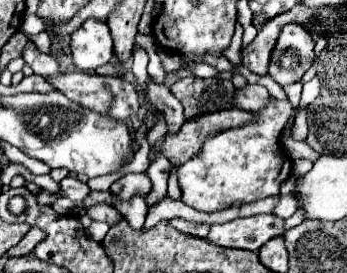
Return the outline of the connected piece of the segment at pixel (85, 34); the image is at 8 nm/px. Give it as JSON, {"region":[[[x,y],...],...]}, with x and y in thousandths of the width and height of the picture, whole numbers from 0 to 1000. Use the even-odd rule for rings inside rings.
{"region":[[[245,77],[222,114],[205,121],[205,209],[222,253],[262,260],[320,223],[326,158],[303,77]]]}

